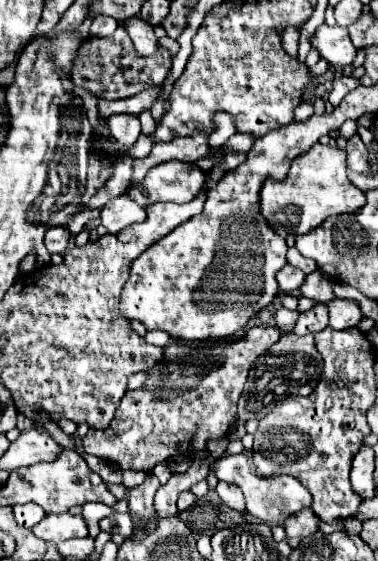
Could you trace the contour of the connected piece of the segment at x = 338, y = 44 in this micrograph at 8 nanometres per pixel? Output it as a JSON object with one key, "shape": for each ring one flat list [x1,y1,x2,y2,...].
{"shape":[[320,25,318,31,312,37,312,47,320,51,320,55,330,63,338,67,346,67,356,59,356,47,350,43,348,29,342,27,330,27,330,25]]}

